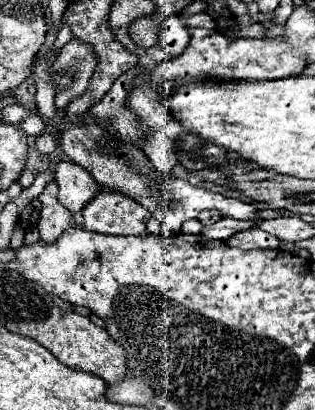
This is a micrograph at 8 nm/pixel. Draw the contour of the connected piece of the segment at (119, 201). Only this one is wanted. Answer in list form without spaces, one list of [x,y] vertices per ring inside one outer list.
[[[103,189],[85,209],[83,227],[103,235],[145,235],[149,211],[137,201]]]

